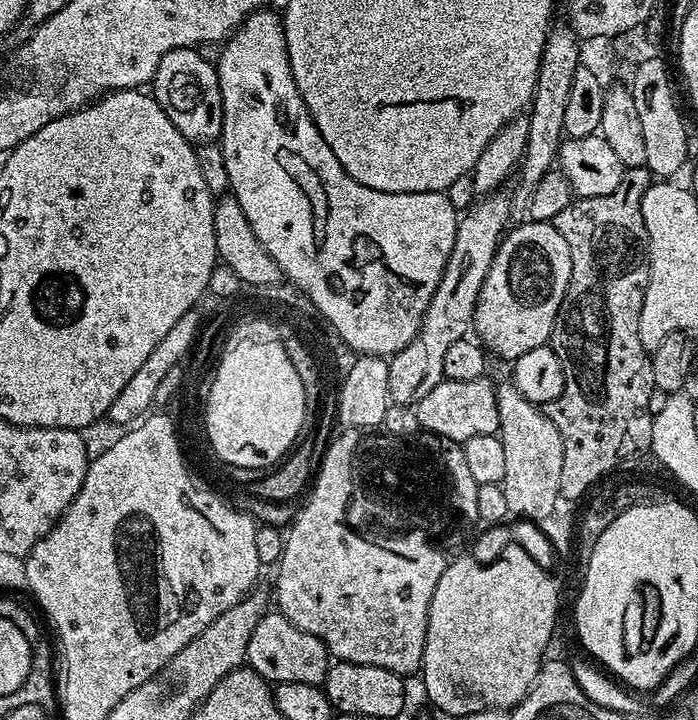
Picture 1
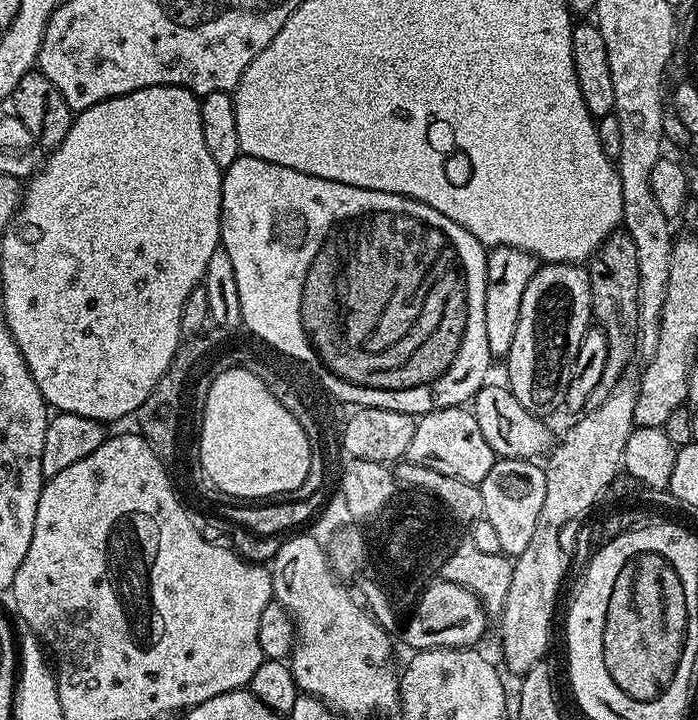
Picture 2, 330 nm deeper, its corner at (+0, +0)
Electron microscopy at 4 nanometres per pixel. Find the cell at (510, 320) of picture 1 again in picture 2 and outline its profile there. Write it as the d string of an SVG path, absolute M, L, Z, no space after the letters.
M549 263L537 267L530 286L526 286L526 294L522 294L518 331L506 357L507 387L532 416L548 418L551 412L564 408L578 346L582 346L582 338L592 323L592 291L587 267Z

